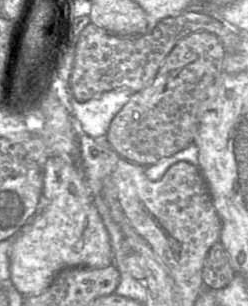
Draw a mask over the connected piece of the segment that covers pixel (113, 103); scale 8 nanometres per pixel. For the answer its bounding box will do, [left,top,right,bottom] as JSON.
[71,89,131,139]

